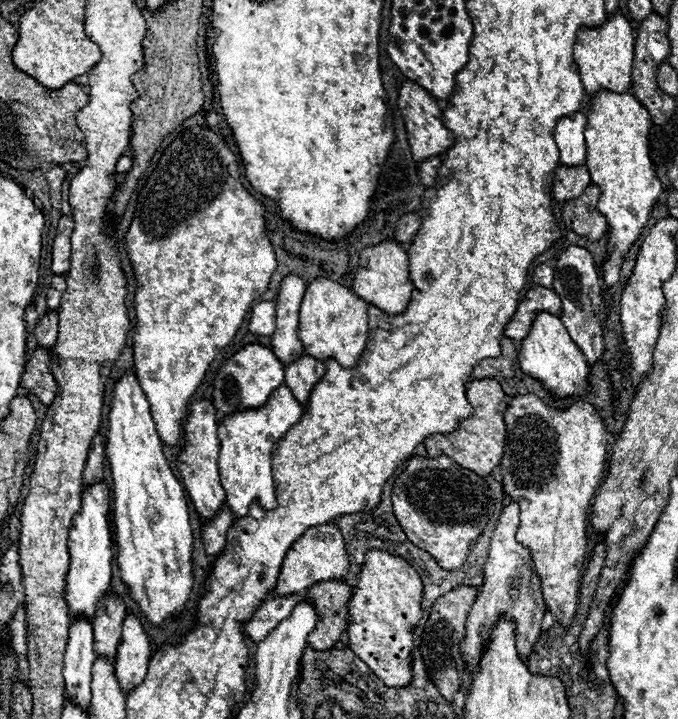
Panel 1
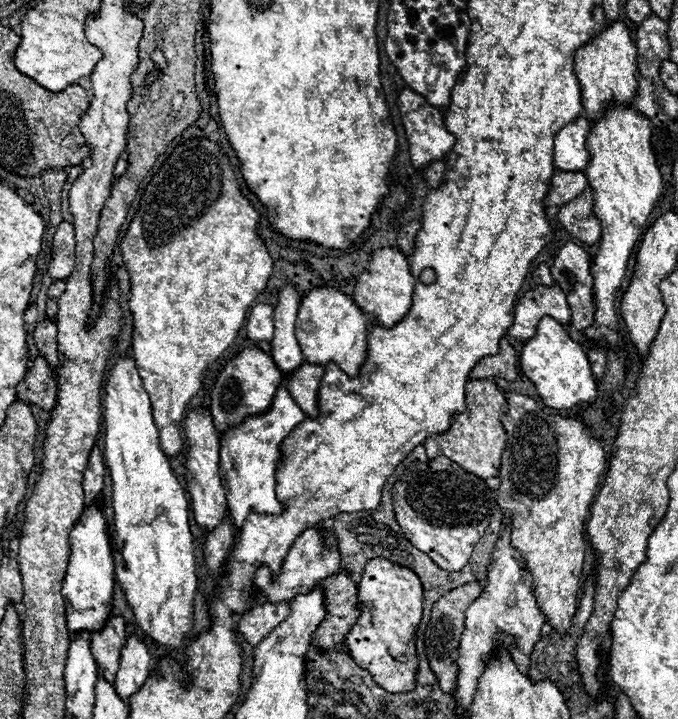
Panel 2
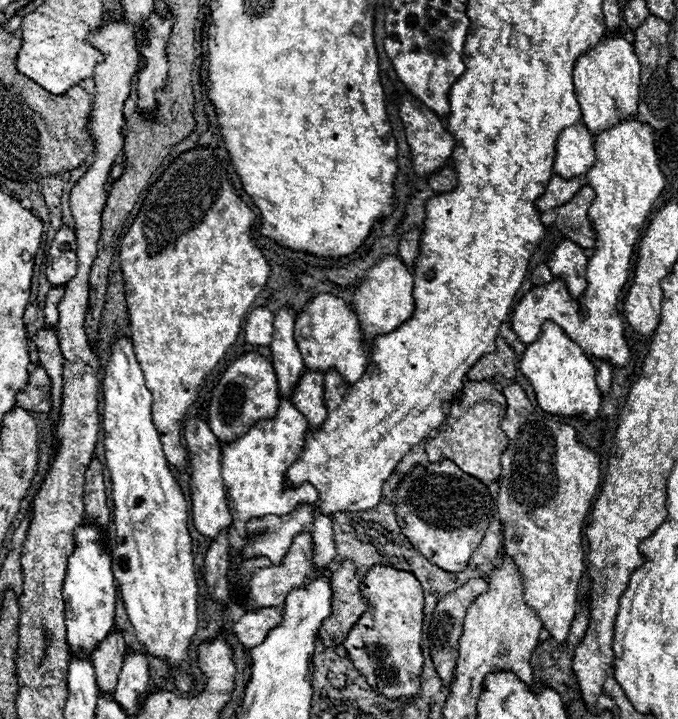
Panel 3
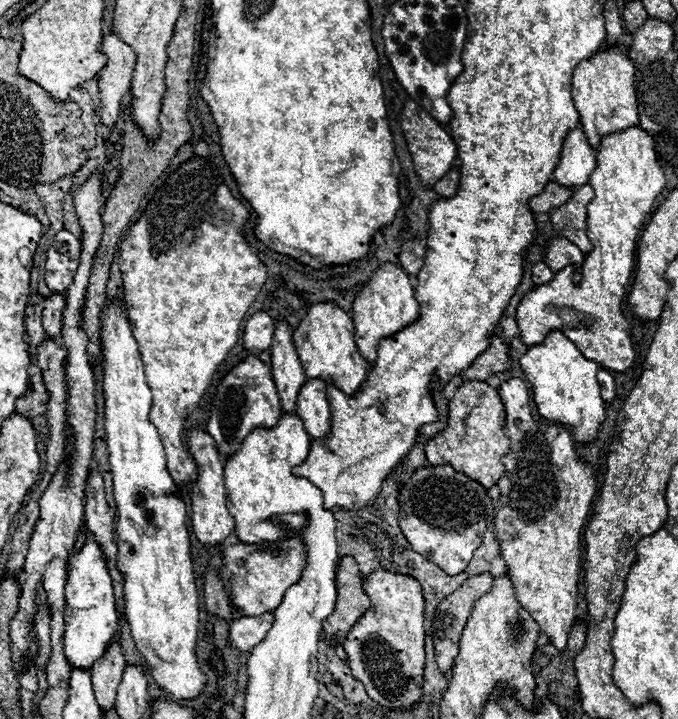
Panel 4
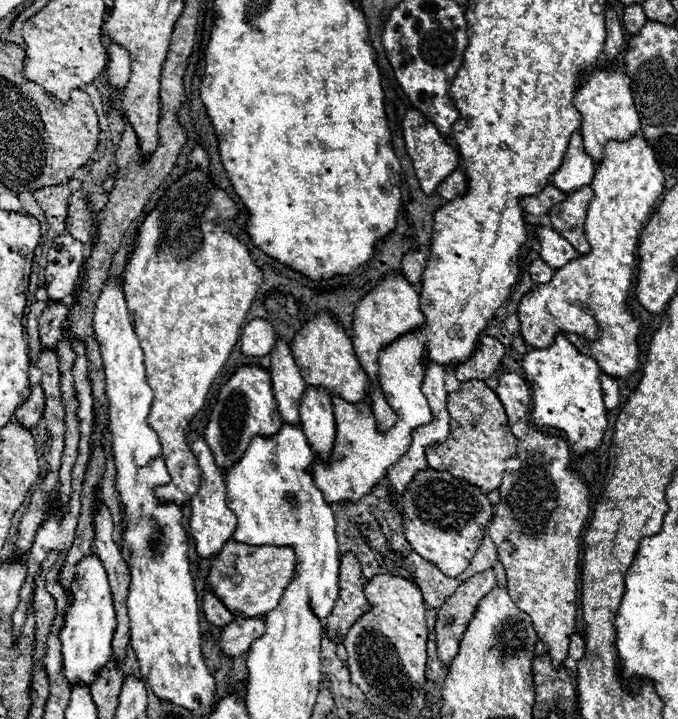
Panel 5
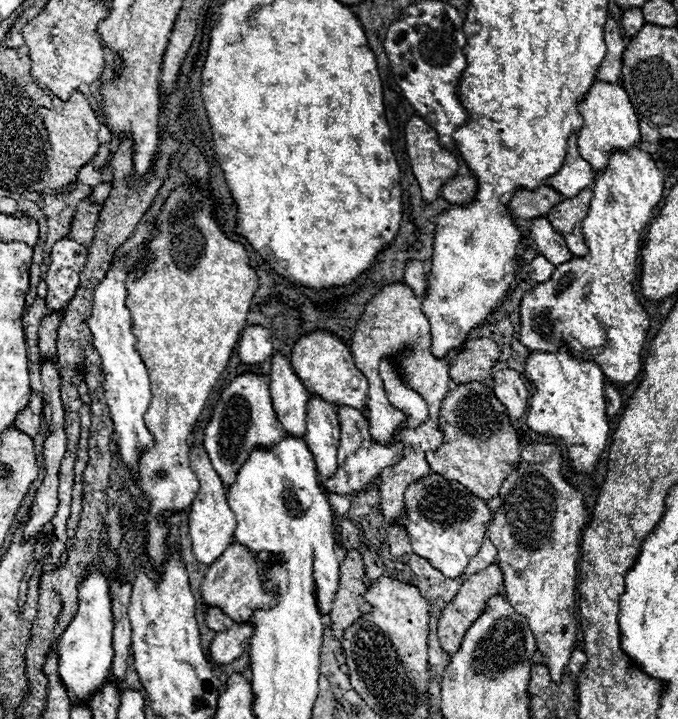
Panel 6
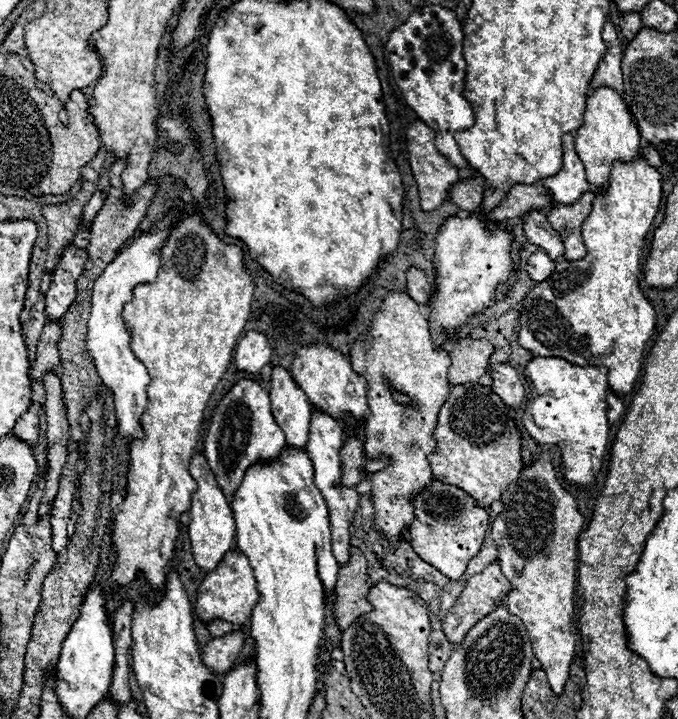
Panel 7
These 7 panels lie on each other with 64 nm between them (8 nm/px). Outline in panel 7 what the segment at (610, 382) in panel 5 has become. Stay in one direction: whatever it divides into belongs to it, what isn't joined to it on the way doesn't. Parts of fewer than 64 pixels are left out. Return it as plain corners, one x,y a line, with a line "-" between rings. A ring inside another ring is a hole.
610,390
610,392
608,392
608,420
610,420
610,424
612,424
612,422
618,422
622,416
624,416
622,398
616,396
616,394

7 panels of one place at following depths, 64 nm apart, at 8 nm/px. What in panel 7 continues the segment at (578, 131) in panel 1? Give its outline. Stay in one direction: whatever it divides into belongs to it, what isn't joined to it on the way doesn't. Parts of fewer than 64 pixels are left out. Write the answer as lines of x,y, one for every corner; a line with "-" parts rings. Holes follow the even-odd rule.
574,134
564,136
564,160
560,172
544,178
540,184
554,194
556,204
574,204
584,192
592,190
592,184
586,180
584,164
574,150

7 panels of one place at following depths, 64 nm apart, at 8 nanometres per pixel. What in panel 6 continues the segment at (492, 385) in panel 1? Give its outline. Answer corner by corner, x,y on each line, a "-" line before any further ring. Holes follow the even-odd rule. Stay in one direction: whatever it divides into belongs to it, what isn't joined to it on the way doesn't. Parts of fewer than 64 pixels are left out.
474,380
448,392
442,402
440,418
444,444
434,452
426,452
432,472
448,476
448,480
458,480
460,484
472,488
472,492
476,492
482,500
498,496
504,478
512,472
512,464
518,464
520,458
518,434
512,428
504,404
496,398
492,388

